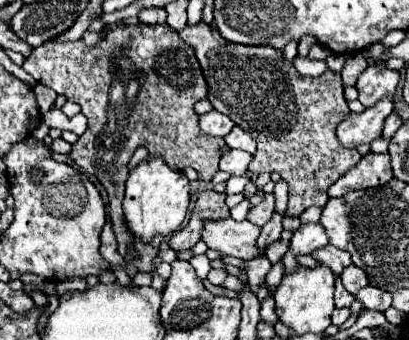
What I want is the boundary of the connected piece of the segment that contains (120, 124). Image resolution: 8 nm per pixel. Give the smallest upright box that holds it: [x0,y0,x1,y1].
[22,25,224,273]

